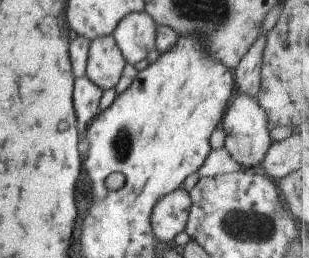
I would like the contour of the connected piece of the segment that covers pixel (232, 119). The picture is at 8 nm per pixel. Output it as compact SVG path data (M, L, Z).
M234 91L233 96L229 99L222 118L222 130L225 138L223 142L224 150L228 151L230 158L240 166L240 169L258 170L260 160L264 158L266 150L272 139L277 133L270 133L266 124L266 114L262 112L262 108L256 104L257 100L242 94L242 92Z

